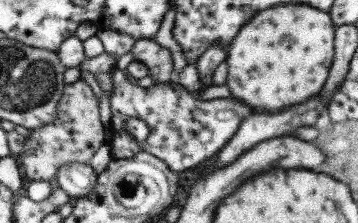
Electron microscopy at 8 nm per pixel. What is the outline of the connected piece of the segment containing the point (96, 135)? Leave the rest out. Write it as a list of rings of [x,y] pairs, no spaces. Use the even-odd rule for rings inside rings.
[[[79,78],[75,83],[65,86],[61,98],[55,122],[41,129],[29,130],[30,136],[26,139],[25,150],[18,158],[27,182],[53,180],[58,175],[60,166],[67,163],[89,164],[95,152],[103,144],[107,144],[106,128],[101,122],[101,112],[99,112],[99,100],[91,90],[91,86],[83,78]]]

